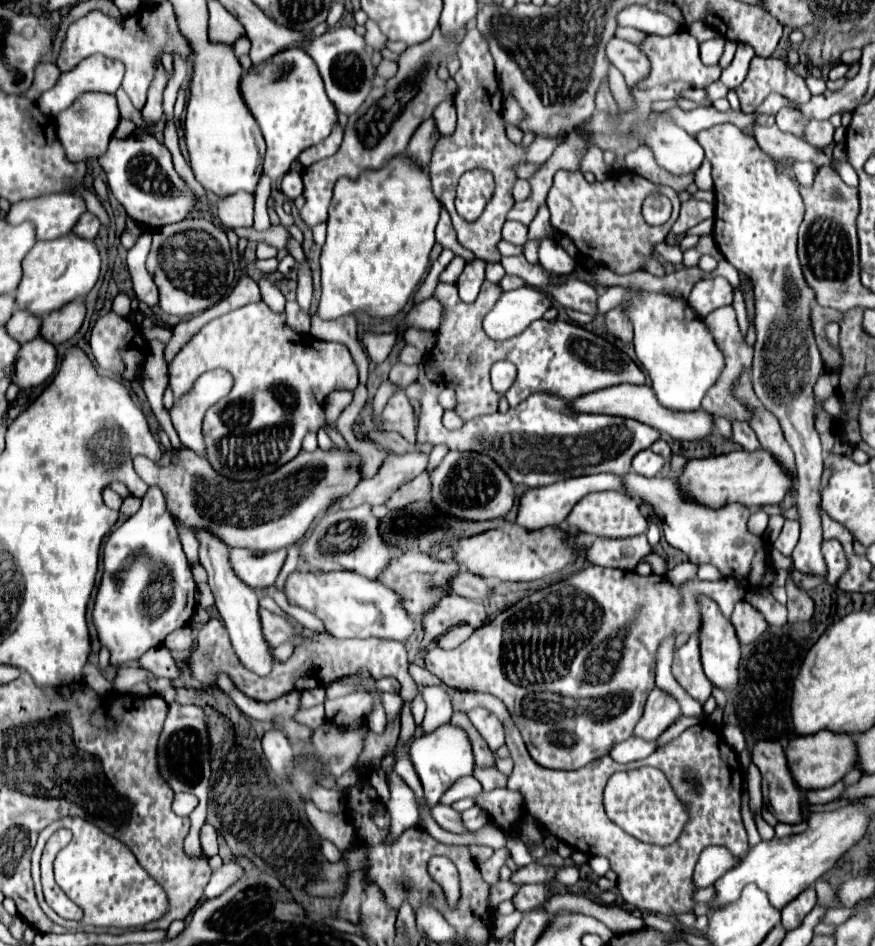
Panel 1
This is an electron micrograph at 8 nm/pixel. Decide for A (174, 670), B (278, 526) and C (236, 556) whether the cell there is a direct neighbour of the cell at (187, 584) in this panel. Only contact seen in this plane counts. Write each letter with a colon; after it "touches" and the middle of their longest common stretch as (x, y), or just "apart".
A: touches (150, 649)
B: touches (166, 505)
C: apart

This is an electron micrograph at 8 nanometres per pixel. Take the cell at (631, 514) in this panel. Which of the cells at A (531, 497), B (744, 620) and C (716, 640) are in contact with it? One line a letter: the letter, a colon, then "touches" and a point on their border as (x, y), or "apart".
A: touches (590, 493)
B: apart
C: apart

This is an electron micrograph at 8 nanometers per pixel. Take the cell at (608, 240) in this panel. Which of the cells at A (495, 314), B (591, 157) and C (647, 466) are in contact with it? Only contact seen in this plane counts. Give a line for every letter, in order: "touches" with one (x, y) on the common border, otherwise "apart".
A: apart
B: touches (605, 178)
C: apart

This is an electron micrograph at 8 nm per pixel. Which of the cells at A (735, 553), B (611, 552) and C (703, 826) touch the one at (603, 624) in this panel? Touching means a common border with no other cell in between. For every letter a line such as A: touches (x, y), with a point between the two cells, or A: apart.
A: touches (741, 584)
B: touches (611, 567)
C: touches (513, 723)

